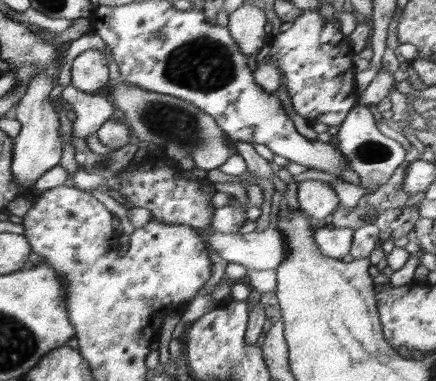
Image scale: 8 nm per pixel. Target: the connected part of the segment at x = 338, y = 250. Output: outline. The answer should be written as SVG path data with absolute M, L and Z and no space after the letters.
M324 226L314 231L314 241L321 253L334 259L342 259L351 250L354 229Z

